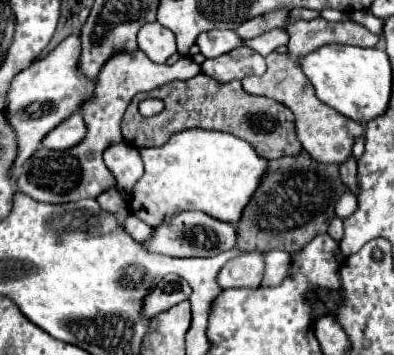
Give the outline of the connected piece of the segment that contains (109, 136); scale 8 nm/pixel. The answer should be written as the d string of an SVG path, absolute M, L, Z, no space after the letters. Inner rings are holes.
M141 49L133 53L121 51L113 55L113 59L109 59L109 63L101 67L97 79L93 81L93 95L81 105L81 115L87 125L85 139L81 139L81 143L77 143L77 147L71 147L69 151L49 151L45 147L37 149L21 169L21 175L17 179L19 191L45 203L71 203L81 199L95 199L97 195L101 195L101 191L115 187L113 175L109 175L109 169L105 167L101 155L107 145L123 139L119 123L133 95L141 91L153 91L169 81L187 81L199 73L201 67L189 57L181 57L175 65L157 65Z

